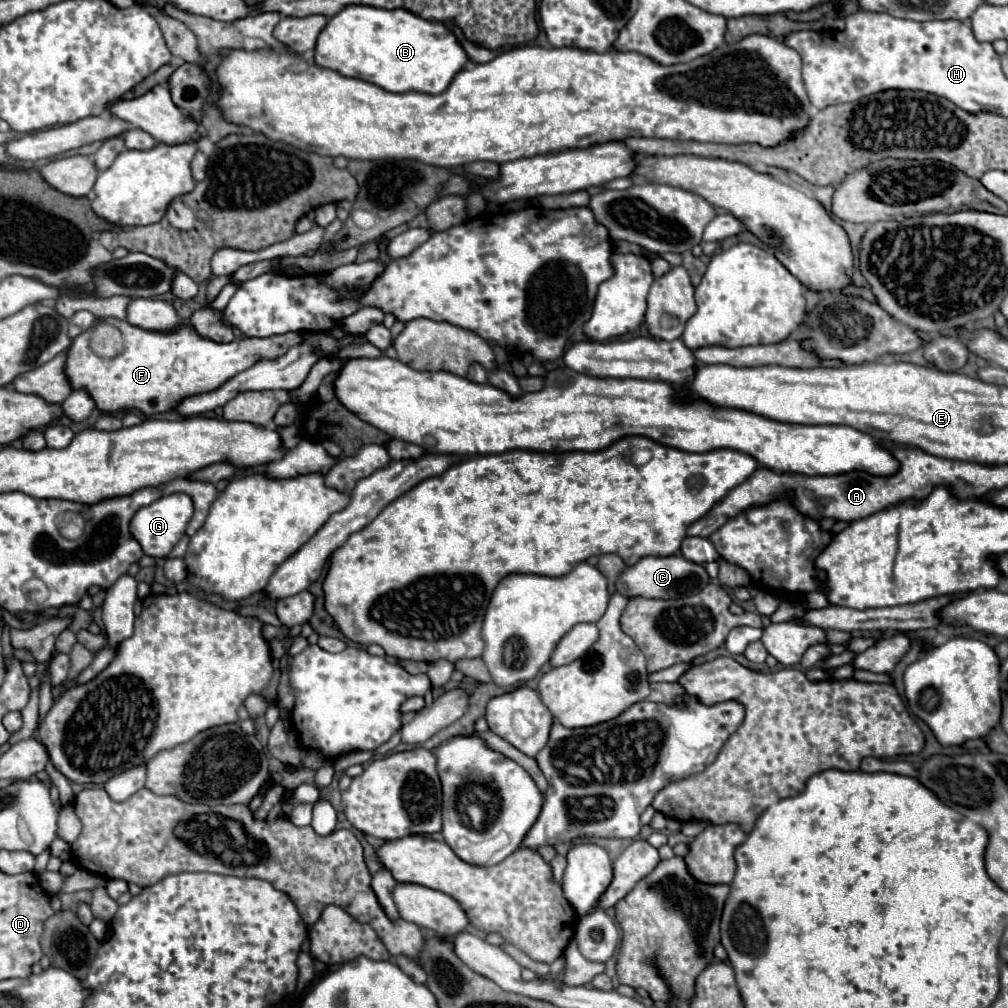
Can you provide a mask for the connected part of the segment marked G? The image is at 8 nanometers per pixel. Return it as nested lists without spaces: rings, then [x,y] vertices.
[[[173,493],[165,495],[157,501],[153,501],[147,507],[141,507],[135,517],[131,519],[131,535],[141,545],[143,553],[155,559],[165,559],[171,549],[177,545],[177,541],[185,535],[185,527],[193,515],[193,503],[191,497],[185,493]]]

